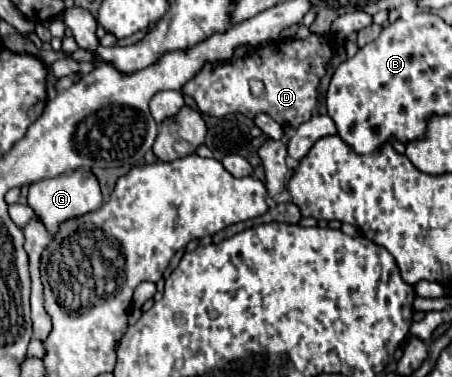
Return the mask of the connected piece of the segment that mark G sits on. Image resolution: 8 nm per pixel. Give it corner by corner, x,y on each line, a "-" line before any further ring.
75,170
59,178
39,180
29,186
27,200
29,206
35,210
35,216
39,216
39,222
47,228
49,236
55,236
55,232
59,232
59,224
73,220
75,216
85,216
87,212
95,212
95,208
103,206
99,182
91,176
89,170

